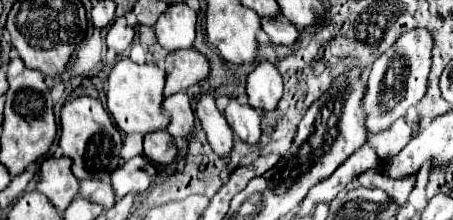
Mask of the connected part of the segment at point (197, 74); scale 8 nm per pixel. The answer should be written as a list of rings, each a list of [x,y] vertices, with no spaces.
[[[194,48],[174,50],[166,56],[166,86],[164,96],[172,96],[208,78],[208,60]]]

